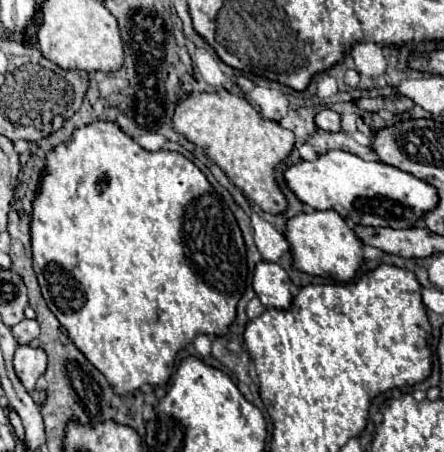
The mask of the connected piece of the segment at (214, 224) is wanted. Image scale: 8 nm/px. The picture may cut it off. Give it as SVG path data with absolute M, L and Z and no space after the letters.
M95 121L91 125L79 127L73 131L67 143L57 145L45 157L45 169L41 171L39 185L33 197L31 209L31 255L33 255L33 269L53 315L59 323L67 329L69 339L77 345L77 349L105 375L111 389L119 395L131 393L141 385L165 385L171 377L171 365L175 355L181 347L191 343L197 333L205 335L225 335L231 321L235 319L235 305L245 293L245 279L247 279L247 261L245 261L245 245L241 237L241 229L223 203L223 199L213 191L207 177L181 153L173 151L145 151L133 139L129 139L117 123L113 121Z

